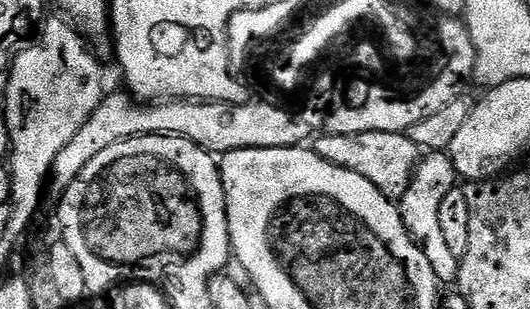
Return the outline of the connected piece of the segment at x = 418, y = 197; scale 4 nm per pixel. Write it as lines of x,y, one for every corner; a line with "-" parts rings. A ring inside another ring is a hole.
428,153
416,164
406,193
398,200
400,216
406,225
409,237
422,249
426,261
430,261
430,269
434,269
441,284
455,284
460,274
459,258
446,245
446,236
442,234
442,224
438,218
442,197
446,197
446,193
450,193
450,189
457,186
457,183
458,176
450,156
446,153

